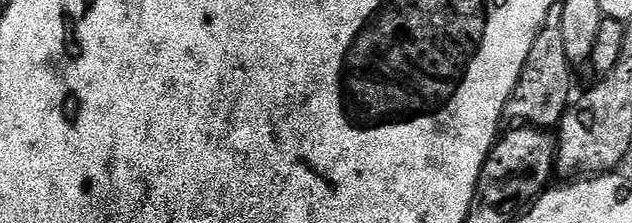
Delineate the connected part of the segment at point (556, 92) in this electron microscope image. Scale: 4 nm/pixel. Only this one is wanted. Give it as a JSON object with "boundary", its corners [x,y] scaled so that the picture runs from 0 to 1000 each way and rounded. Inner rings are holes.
{"boundary":[[[884,99],[862,103],[845,202],[839,202],[839,256],[832,256],[832,291],[826,309],[816,395],[810,404],[810,439],[804,448],[801,484],[802,529],[828,543],[835,561],[861,561],[873,516],[873,480],[880,507],[897,498],[907,439],[905,318],[908,300],[896,256]]]}

